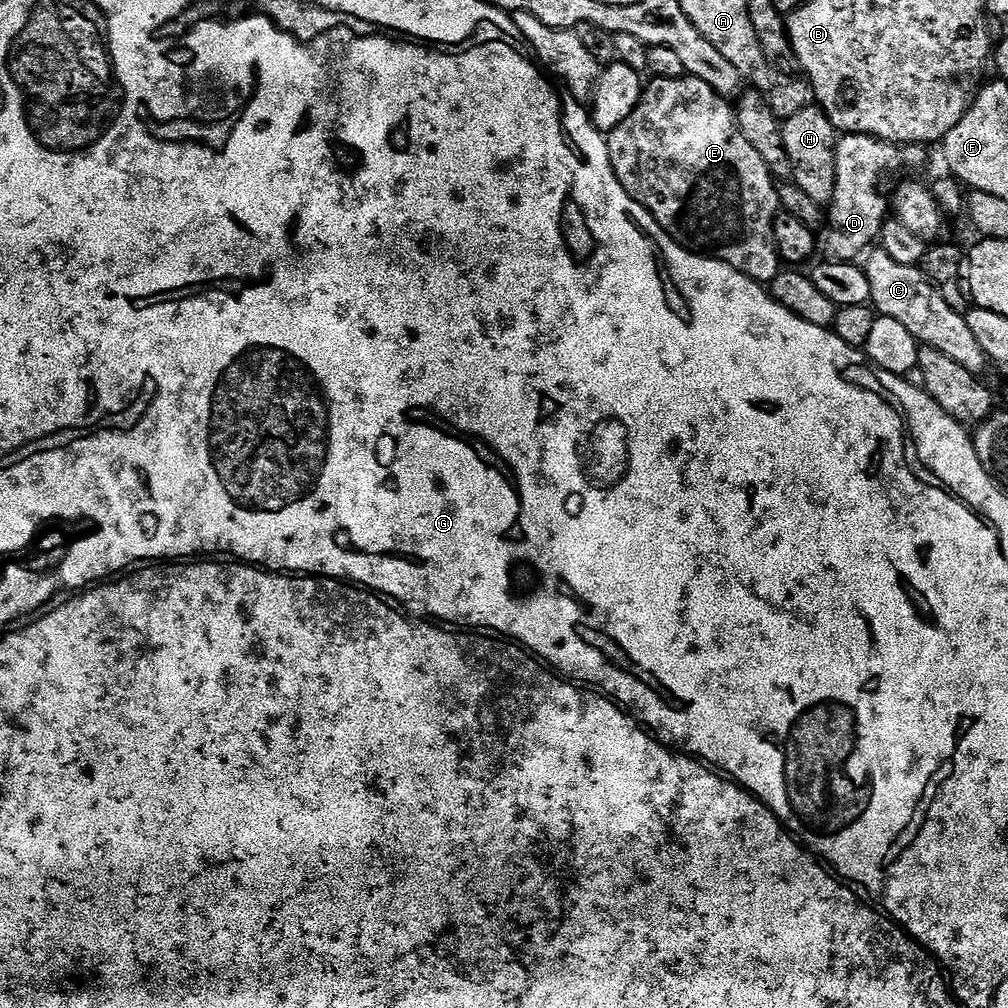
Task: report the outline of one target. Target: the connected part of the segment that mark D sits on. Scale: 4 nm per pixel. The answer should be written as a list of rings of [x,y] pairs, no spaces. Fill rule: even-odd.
[[[844,134],[837,139],[836,189],[832,203],[826,208],[826,227],[822,232],[822,252],[827,259],[859,261],[879,241],[880,231],[890,212],[890,200],[886,192],[884,196],[884,175],[898,171],[903,164],[908,168],[922,167],[928,160],[928,152],[927,147],[919,144],[897,146],[889,144],[887,140],[879,140],[877,136]]]

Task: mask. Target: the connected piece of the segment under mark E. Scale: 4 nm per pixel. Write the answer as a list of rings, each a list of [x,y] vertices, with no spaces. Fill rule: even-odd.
[[[685,74],[678,78],[662,78],[661,80],[652,78],[649,81],[649,84],[647,81],[643,85],[640,104],[632,111],[630,118],[626,118],[626,122],[619,124],[613,132],[607,133],[606,136],[610,150],[610,162],[614,166],[614,174],[618,178],[618,182],[622,182],[626,194],[630,194],[630,198],[634,198],[634,202],[638,202],[646,209],[658,222],[658,226],[662,226],[662,230],[671,234],[679,244],[687,246],[693,252],[726,262],[730,266],[734,266],[734,270],[746,274],[752,280],[757,280],[759,284],[771,285],[773,278],[782,271],[778,246],[774,242],[774,222],[782,211],[780,194],[774,183],[772,171],[766,166],[766,162],[762,162],[758,150],[754,150],[754,146],[750,146],[750,142],[746,142],[746,138],[742,138],[742,130],[736,125],[733,105],[720,97],[709,84],[702,82],[696,76]]]

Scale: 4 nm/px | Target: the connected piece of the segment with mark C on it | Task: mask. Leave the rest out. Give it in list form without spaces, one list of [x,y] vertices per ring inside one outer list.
[[[882,250],[869,251],[862,267],[866,278],[870,278],[871,307],[879,315],[902,322],[923,347],[938,350],[946,354],[946,358],[954,358],[954,362],[966,366],[966,370],[980,374],[986,357],[978,338],[974,338],[970,330],[967,315],[954,311],[919,267],[902,266],[902,262],[894,262],[894,258]]]

